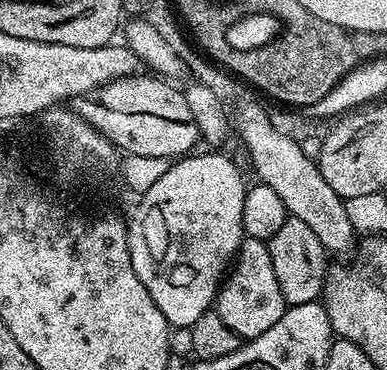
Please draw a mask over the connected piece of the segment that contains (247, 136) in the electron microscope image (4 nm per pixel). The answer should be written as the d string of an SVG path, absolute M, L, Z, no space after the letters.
M258 106L243 108L242 123L239 126L237 123L236 134L242 137L242 142L246 145L247 152L250 153L250 162L254 165L255 172L258 173L257 181L263 186L274 189L276 196L280 196L280 200L284 200L284 208L289 217L304 220L304 224L308 224L308 228L312 228L312 232L316 232L316 240L320 240L322 247L331 255L346 254L353 244L355 247L356 232L352 228L352 220L348 220L346 203L339 194L332 192L332 188L326 183L324 176L320 176L317 161L311 155L309 158L302 151L304 149L303 143L296 141L287 131L285 134L284 131L277 130L270 123L269 116Z

